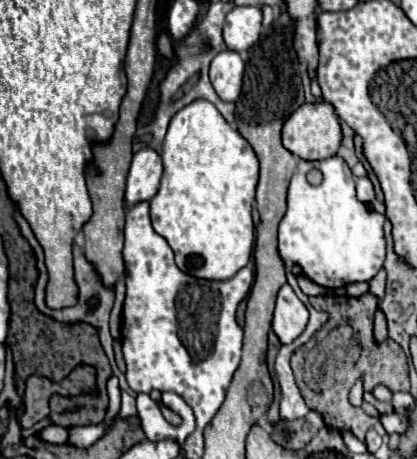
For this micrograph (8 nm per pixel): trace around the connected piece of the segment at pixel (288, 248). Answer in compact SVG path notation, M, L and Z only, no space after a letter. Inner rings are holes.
M331 156L325 160L317 160L317 162L299 160L295 174L291 178L291 184L289 184L287 214L279 224L279 254L287 268L293 268L293 264L299 266L305 278L309 278L311 282L323 288L339 288L351 282L367 282L381 270L383 260L385 260L383 222L385 222L385 216L367 210L365 204L357 200L355 178L343 158ZM311 168L317 168L323 172L323 182L319 186L311 186L305 180L305 174Z

